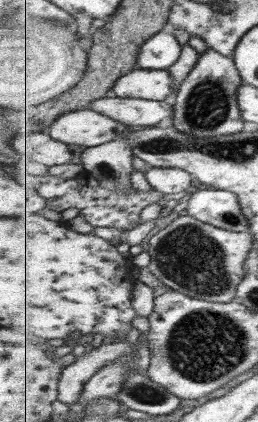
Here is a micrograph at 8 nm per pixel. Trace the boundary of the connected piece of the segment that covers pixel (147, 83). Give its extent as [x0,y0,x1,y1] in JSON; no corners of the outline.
[112,68,173,101]

